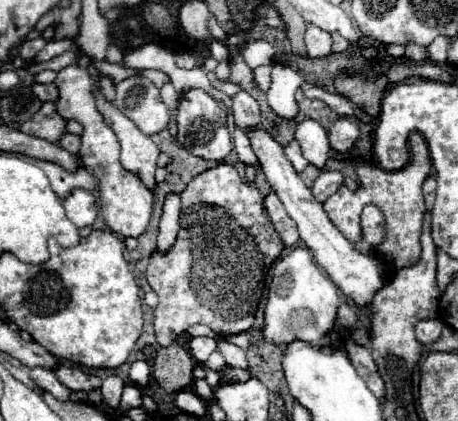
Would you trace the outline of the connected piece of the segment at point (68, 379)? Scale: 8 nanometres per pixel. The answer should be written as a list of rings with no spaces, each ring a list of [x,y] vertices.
[[[58,364],[58,366],[54,368],[54,374],[56,374],[58,380],[60,380],[66,388],[70,388],[72,392],[78,392],[78,390],[90,392],[90,390],[100,388],[100,384],[102,384],[102,380],[100,380],[98,376],[86,374],[86,372],[82,372],[80,368],[64,366],[64,364]]]

